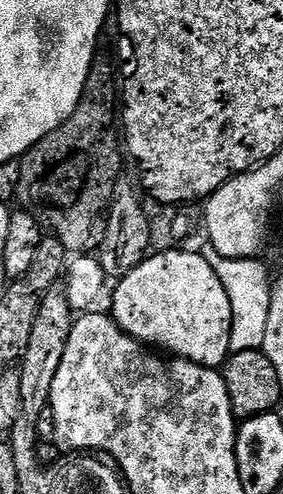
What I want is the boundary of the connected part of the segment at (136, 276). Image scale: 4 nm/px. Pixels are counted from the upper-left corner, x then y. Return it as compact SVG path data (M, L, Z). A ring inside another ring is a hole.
M187 250L148 255L131 273L114 285L115 297L111 300L109 312L115 323L140 344L162 350L175 358L219 370L232 355L229 294L225 294L225 286L221 286L221 278L217 278L213 266L209 266L206 255L198 256L195 252L183 251Z

